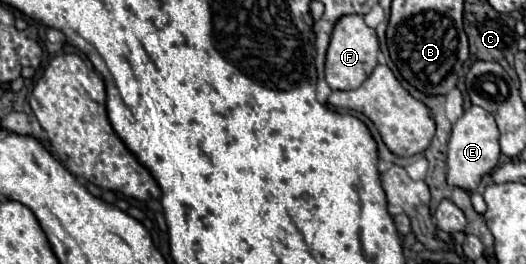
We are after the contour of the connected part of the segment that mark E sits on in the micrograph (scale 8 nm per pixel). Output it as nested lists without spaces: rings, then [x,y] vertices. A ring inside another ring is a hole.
[[[470,107],[452,127],[452,137],[448,141],[448,185],[460,187],[464,191],[476,191],[482,177],[496,169],[500,161],[500,131],[496,129],[494,117],[482,107]]]

